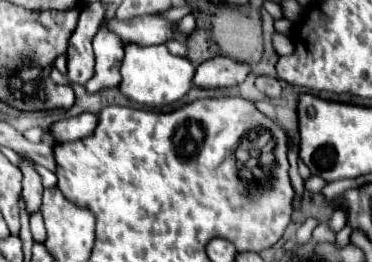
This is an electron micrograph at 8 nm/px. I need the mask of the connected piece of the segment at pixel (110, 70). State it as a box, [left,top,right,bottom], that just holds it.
[86,29,124,93]

